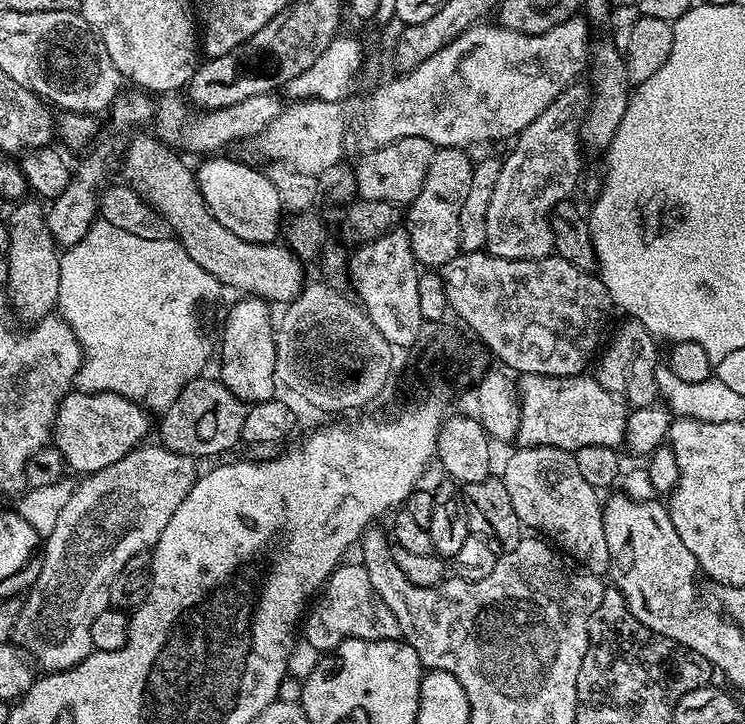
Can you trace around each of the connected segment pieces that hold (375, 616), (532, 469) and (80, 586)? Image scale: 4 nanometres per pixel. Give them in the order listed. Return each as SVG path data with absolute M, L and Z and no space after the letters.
M341 563L324 581L315 597L316 605L314 600L307 609L306 619L302 624L306 642L322 654L331 653L332 649L350 636L363 640L391 640L400 636L398 618L394 618L390 606L386 606L386 602L382 602L382 598L374 590L370 574L364 569L363 563L348 563Z
M548 445L519 447L507 460L502 479L521 525L546 535L589 572L602 576L609 571L602 500L599 491L579 473L573 453Z
M163 446L155 447L138 447L130 454L118 458L118 462L114 462L97 472L85 475L81 479L84 481L81 484L77 483L73 487L72 493L70 494L70 502L66 502L62 514L58 514L58 522L51 524L51 534L43 541L40 573L38 574L38 578L32 583L32 587L28 589L26 595L23 597L20 605L20 613L18 614L18 622L14 626L12 640L14 641L15 647L19 648L21 653L27 654L33 661L36 659L44 667L44 670L47 670L49 673L63 672L65 668L73 668L75 664L81 664L94 651L90 642L90 626L94 626L94 618L98 618L98 614L102 614L102 610L110 607L108 603L108 591L114 582L114 578L118 578L118 570L122 570L122 566L126 566L126 562L130 562L130 558L134 558L134 554L155 549L156 543L160 541L162 530L166 530L166 522L170 522L174 510L178 510L178 506L182 506L186 494L197 482L197 461L193 457L172 452Z

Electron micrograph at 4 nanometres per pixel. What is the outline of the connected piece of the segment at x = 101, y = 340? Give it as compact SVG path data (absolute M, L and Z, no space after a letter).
M102 218L97 219L95 224L90 226L90 230L86 234L86 238L82 238L82 242L78 242L72 248L67 249L60 256L61 277L58 280L58 296L56 308L60 319L65 320L70 326L70 330L74 330L74 334L80 343L80 351L82 359L80 362L80 371L76 373L74 381L75 387L82 392L113 392L119 396L127 396L129 398L141 398L152 388L152 380L148 377L148 368L152 368L164 356L164 361L160 364L160 377L156 380L156 396L163 402L171 402L178 398L178 394L184 389L193 378L199 377L200 372L208 364L208 355L213 355L214 344L204 337L204 332L200 329L200 320L196 317L196 307L199 306L200 300L212 300L216 296L216 291L221 291L222 286L213 276L206 274L206 270L202 270L202 266L198 266L198 262L194 262L194 258L190 258L190 254L186 254L186 250L175 239L167 240L151 240L150 238L138 238L138 234L126 234L126 230L118 230L118 226L110 226L110 222L106 222Z

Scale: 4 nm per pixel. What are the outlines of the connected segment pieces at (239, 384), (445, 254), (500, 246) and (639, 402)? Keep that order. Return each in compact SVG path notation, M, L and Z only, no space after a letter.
M245 295L228 312L224 333L218 340L220 373L218 379L242 401L271 400L277 395L278 381L275 368L274 314L269 301Z
M437 147L432 153L432 161L426 170L420 193L406 208L406 231L412 253L421 265L432 270L443 269L446 262L459 256L462 251L458 214L462 208L462 198L466 198L466 190L472 181L474 167L473 157L468 157L466 153L463 147Z
M573 82L564 92L558 94L553 104L521 132L517 143L508 157L503 157L498 174L498 182L490 194L490 210L486 210L486 251L491 256L501 256L511 260L537 260L553 255L554 234L549 220L552 208L561 198L571 197L576 188L576 179L580 176L580 156L582 145L578 135L578 125L584 115L585 105L590 100L590 88L587 83Z
M625 319L612 340L607 341L594 370L596 380L607 392L623 398L633 409L646 407L657 401L659 397L657 372L658 361L657 339L648 331L640 320Z

